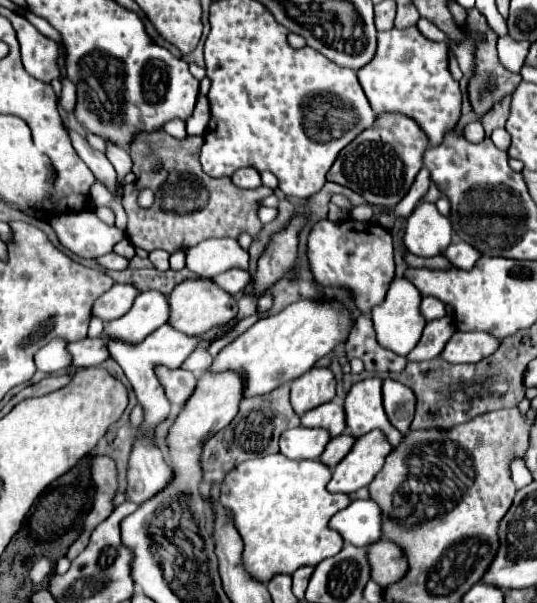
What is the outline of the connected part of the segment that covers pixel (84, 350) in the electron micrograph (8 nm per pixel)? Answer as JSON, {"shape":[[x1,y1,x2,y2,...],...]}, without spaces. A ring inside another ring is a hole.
{"shape":[[83,338,79,342,71,342,67,346,71,354,71,366,73,368,89,368,101,364,109,352,105,350,107,346,103,344,101,338]]}

